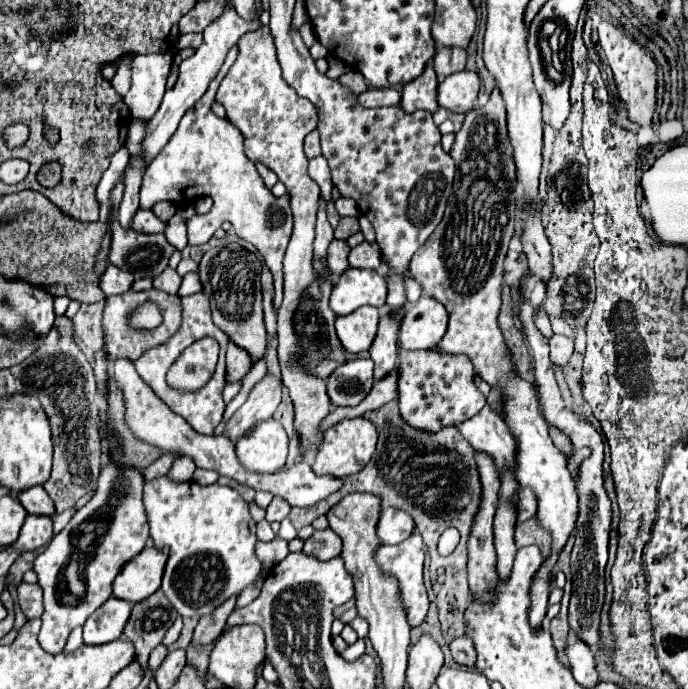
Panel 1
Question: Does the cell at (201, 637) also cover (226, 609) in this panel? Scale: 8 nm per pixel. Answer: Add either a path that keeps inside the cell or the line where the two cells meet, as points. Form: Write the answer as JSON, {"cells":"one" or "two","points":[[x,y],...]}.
{"cells":"one","points":[[218,626]]}

